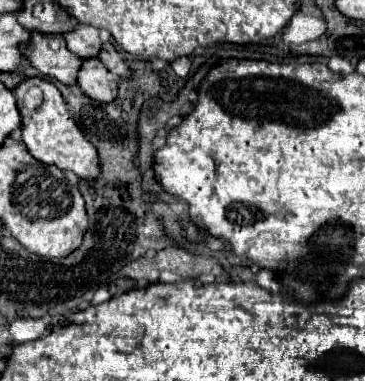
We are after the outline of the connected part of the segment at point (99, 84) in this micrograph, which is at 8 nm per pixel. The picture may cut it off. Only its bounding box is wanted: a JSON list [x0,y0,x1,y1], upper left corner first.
[78,57,116,103]

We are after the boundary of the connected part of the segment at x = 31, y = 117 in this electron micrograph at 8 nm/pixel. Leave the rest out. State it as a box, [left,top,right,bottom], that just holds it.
[12,77,98,179]

